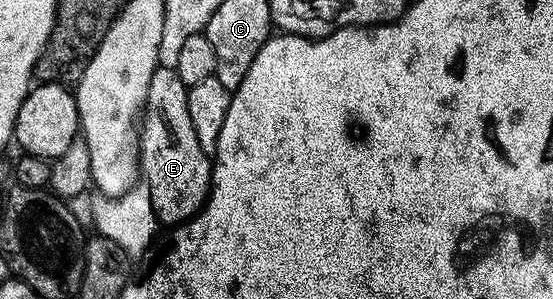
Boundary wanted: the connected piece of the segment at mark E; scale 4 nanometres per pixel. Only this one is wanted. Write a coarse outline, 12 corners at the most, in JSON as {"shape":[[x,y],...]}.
{"shape":[[175,69],[150,76],[139,127],[157,223],[208,201],[212,162]]}

